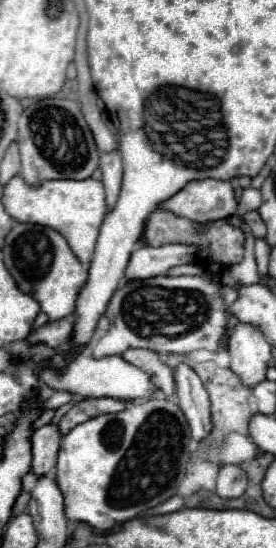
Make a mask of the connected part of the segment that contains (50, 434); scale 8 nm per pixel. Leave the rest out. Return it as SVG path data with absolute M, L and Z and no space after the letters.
M44 425L34 431L30 443L32 443L32 463L30 473L36 477L50 475L56 467L56 455L60 447L60 431L56 425Z

